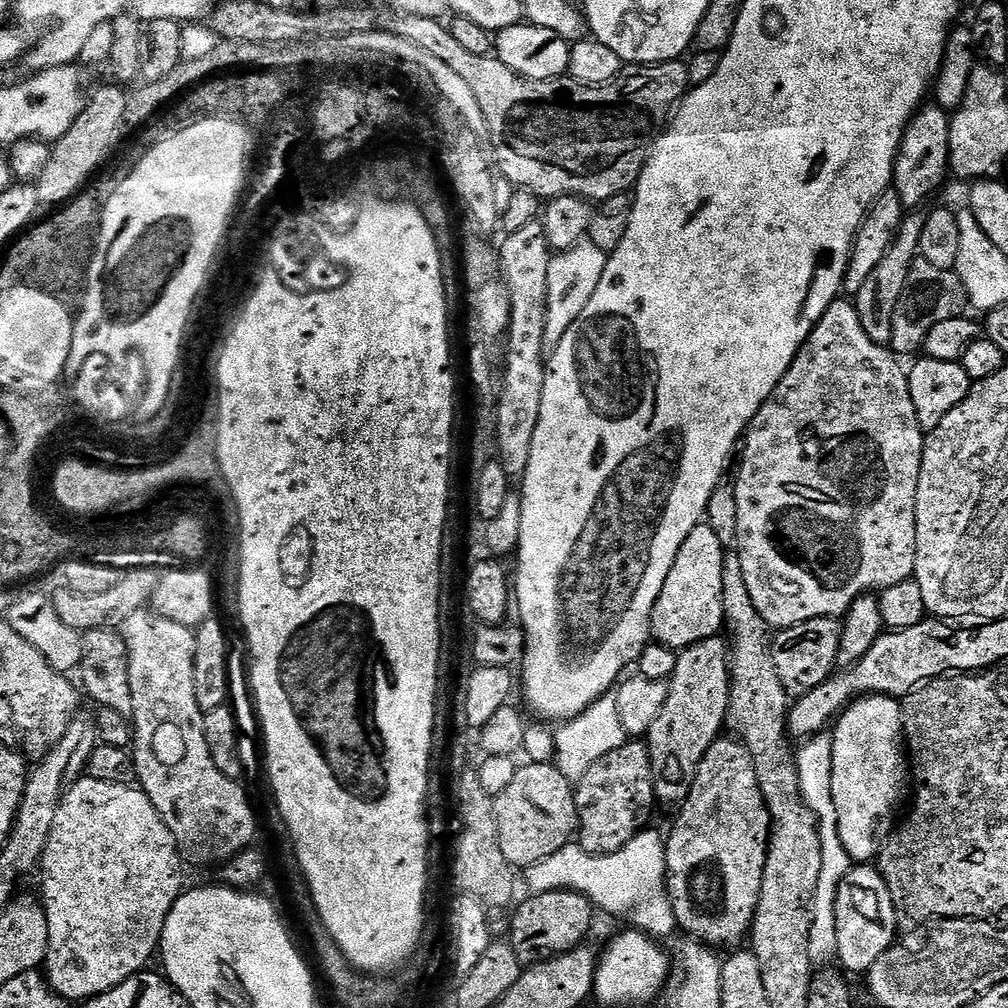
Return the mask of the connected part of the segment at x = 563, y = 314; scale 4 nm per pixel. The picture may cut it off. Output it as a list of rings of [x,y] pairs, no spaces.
[[[587,238],[575,244],[573,248],[567,248],[564,252],[556,252],[550,262],[550,270],[548,271],[548,305],[546,306],[546,332],[544,334],[545,349],[551,350],[558,346],[558,342],[562,342],[562,334],[566,334],[566,330],[570,330],[570,326],[574,326],[574,322],[578,318],[578,314],[582,314],[582,310],[586,310],[586,302],[590,302],[594,290],[598,290],[598,282],[602,282],[602,274],[608,265],[609,253],[598,250],[598,246],[594,246]]]

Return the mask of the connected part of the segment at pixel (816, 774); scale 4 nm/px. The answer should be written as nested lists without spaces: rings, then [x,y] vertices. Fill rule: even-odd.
[[[831,731],[817,732],[803,741],[804,744],[795,753],[798,766],[800,789],[808,809],[816,816],[820,826],[822,842],[822,874],[816,891],[816,901],[812,904],[812,929],[810,930],[810,954],[813,961],[832,960],[836,954],[836,895],[842,878],[846,878],[848,869],[854,861],[843,848],[838,832],[838,818],[835,816],[834,798],[832,797],[832,767],[834,766],[834,746]]]

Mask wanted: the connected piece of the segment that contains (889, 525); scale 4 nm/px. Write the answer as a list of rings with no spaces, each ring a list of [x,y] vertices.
[[[838,298],[813,326],[812,333],[798,350],[790,370],[786,370],[780,385],[772,391],[770,398],[760,407],[748,426],[742,440],[744,457],[740,460],[740,473],[734,477],[738,498],[738,534],[734,548],[740,553],[746,590],[750,590],[750,598],[754,598],[754,606],[768,623],[769,629],[793,628],[823,616],[843,617],[859,596],[875,593],[915,577],[916,499],[926,433],[918,422],[914,398],[910,398],[908,372],[900,364],[903,364],[901,357],[891,347],[874,342],[874,338],[862,330],[862,318],[858,318],[855,303],[848,298]]]

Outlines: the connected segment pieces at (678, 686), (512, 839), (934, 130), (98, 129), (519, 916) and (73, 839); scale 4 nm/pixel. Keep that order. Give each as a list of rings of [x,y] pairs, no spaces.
[[[711,636],[691,644],[677,655],[666,702],[662,702],[662,710],[658,710],[658,718],[654,718],[646,737],[657,801],[665,800],[679,806],[690,794],[703,755],[725,731],[731,689],[730,644],[727,639]]]
[[[528,762],[517,767],[510,786],[494,799],[498,846],[513,869],[526,870],[531,864],[542,862],[542,858],[550,858],[550,854],[573,843],[577,835],[580,819],[574,784],[560,773],[555,763]]]
[[[934,102],[921,104],[920,109],[912,116],[912,121],[906,126],[904,137],[900,143],[900,149],[896,155],[896,169],[892,171],[891,187],[898,194],[902,206],[906,210],[920,210],[924,203],[939,190],[944,184],[944,179],[949,179],[950,165],[948,155],[950,154],[950,114],[942,110]]]
[[[113,87],[98,89],[92,96],[91,104],[85,103],[81,107],[78,118],[70,130],[51,145],[49,162],[34,184],[41,205],[63,206],[67,204],[70,193],[79,193],[109,163],[107,160],[111,158],[112,151],[123,142],[124,132],[129,131],[126,122],[128,92],[123,87]]]
[[[571,890],[537,892],[527,897],[520,905],[515,905],[516,913],[512,916],[512,936],[510,943],[514,954],[518,954],[521,965],[541,964],[553,956],[570,952],[581,947],[592,928],[594,909],[582,894]]]
[[[81,778],[64,793],[62,802],[58,806],[58,814],[54,814],[54,826],[50,830],[50,838],[46,842],[46,850],[38,865],[38,877],[40,876],[40,888],[44,891],[42,903],[44,913],[48,919],[48,949],[44,954],[42,975],[48,982],[49,988],[58,993],[63,1000],[69,1002],[83,1002],[92,999],[98,994],[106,994],[106,990],[116,988],[122,982],[126,982],[134,974],[145,971],[149,967],[148,959],[157,955],[160,939],[163,936],[163,927],[166,926],[167,915],[182,893],[180,886],[180,864],[182,865],[182,853],[177,848],[166,822],[154,810],[154,804],[139,786],[132,784],[111,784],[110,782],[98,782]]]

